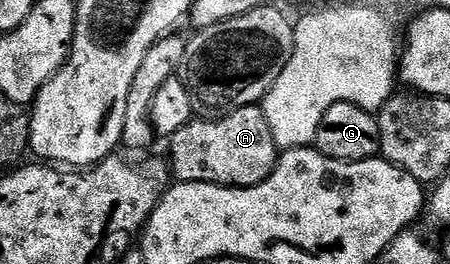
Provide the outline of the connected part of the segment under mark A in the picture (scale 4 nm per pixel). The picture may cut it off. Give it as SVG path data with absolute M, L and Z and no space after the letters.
M250 106L247 108L234 108L232 112L222 115L220 118L209 118L213 120L200 120L194 118L189 121L187 126L183 126L183 130L179 130L168 141L169 156L171 161L171 172L174 177L182 184L222 184L225 188L253 188L257 184L261 184L269 177L274 170L277 169L279 159L279 149L275 138L271 134L271 126L267 126L267 118L265 117L265 109L261 106Z

